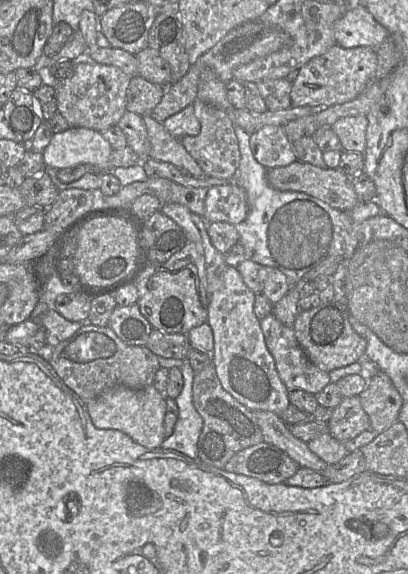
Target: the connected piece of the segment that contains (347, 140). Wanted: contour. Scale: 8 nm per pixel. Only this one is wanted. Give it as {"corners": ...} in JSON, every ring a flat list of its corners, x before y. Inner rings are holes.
{"corners":[[352,116,337,120,331,129,341,141,343,150,363,154,366,149,366,116]]}

